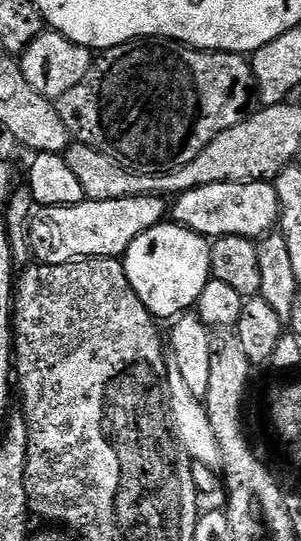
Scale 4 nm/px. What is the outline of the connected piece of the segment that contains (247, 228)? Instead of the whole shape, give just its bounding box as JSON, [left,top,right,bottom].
[170,181,280,241]

